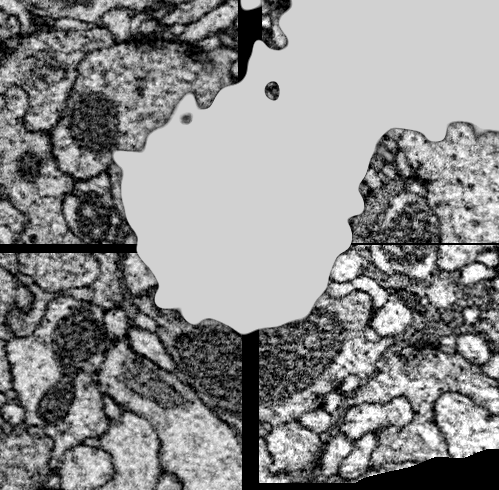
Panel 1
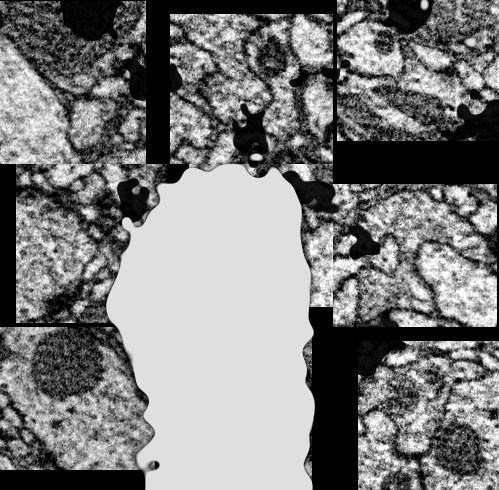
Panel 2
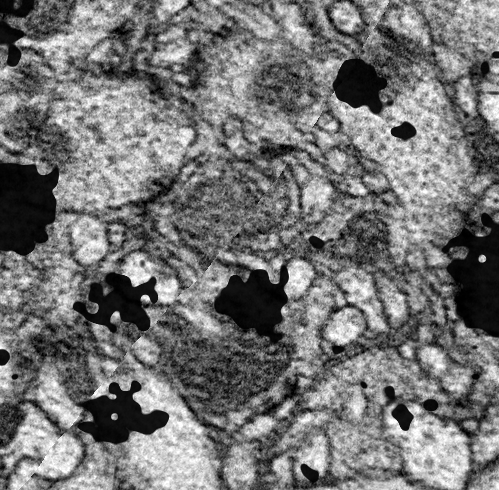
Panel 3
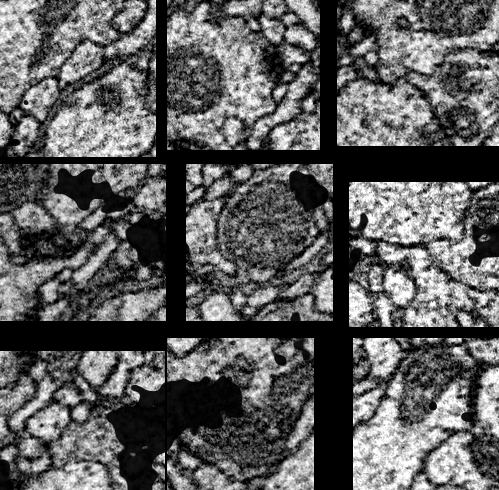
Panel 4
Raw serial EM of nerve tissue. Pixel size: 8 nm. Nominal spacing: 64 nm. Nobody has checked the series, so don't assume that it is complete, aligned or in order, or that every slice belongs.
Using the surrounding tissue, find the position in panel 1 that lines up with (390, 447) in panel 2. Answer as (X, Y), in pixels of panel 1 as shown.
(26, 117)

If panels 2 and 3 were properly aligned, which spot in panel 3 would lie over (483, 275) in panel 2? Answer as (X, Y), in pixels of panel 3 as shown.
(452, 433)

